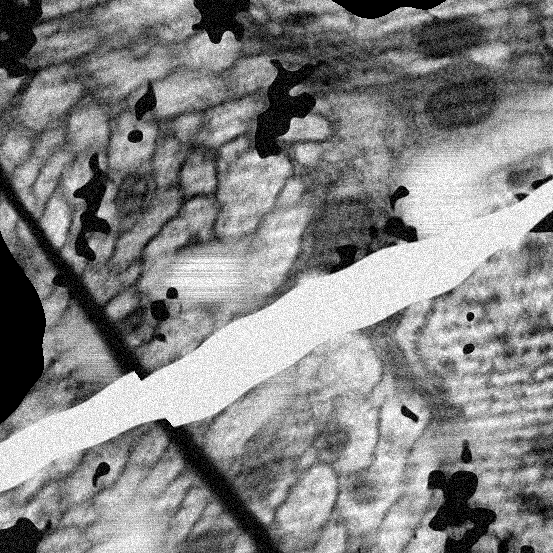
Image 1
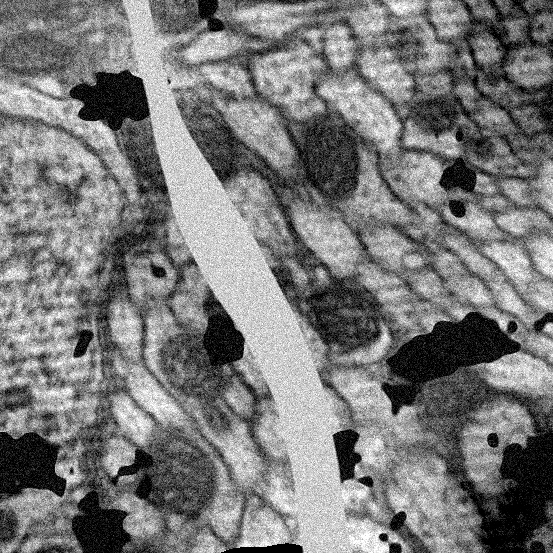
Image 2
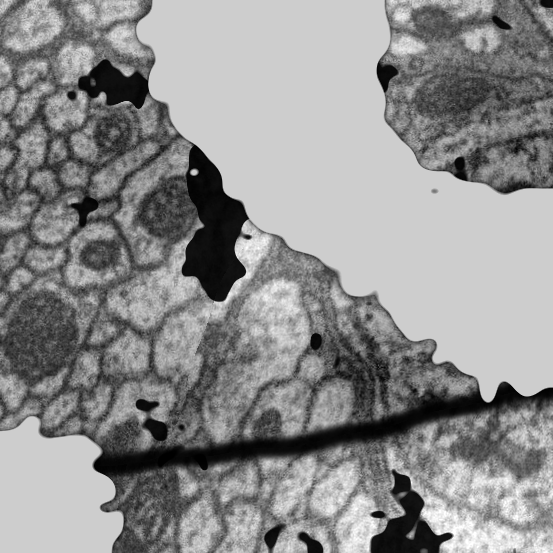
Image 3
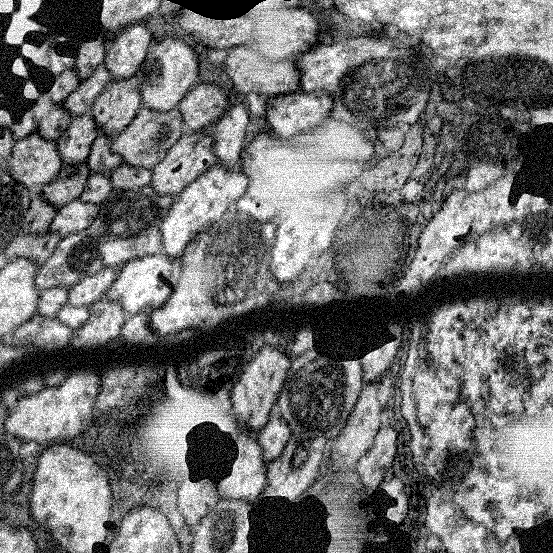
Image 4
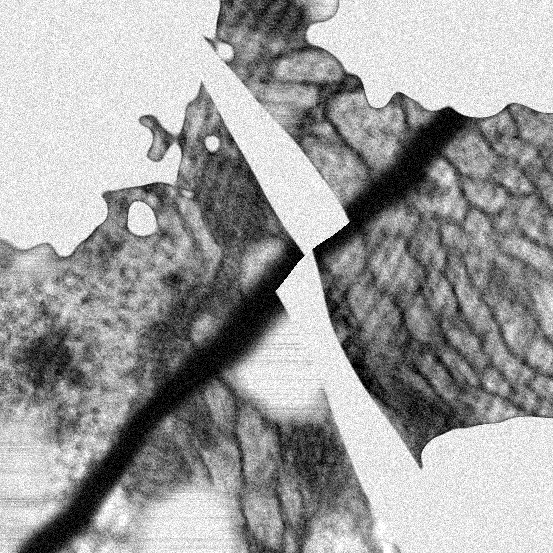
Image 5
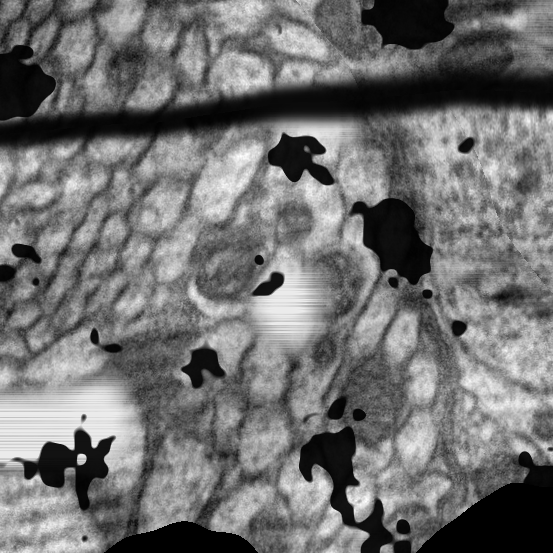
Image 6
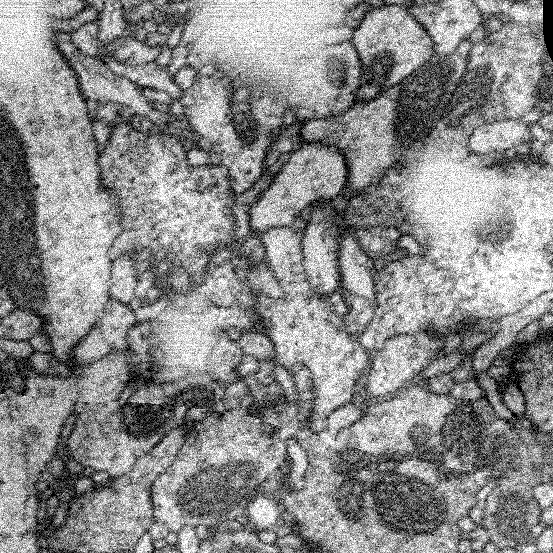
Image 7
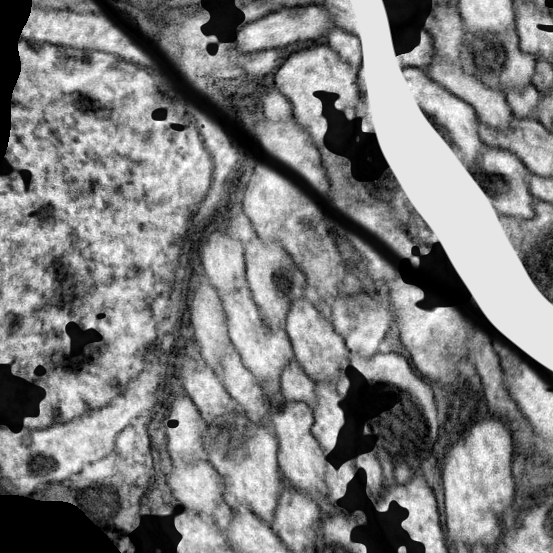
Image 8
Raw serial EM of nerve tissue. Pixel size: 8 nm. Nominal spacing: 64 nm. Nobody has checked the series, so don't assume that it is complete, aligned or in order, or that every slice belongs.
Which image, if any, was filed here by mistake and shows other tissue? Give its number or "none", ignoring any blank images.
7

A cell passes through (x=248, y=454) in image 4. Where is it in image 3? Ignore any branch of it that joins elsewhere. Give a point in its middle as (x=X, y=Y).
(x=199, y=528)

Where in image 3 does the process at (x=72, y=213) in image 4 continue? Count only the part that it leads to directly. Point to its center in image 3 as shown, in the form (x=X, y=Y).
(x=14, y=216)

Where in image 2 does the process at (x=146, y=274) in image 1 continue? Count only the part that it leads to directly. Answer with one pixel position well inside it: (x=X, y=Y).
(x=371, y=114)

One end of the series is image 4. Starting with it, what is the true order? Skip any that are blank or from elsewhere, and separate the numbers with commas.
4, 2, 6, 5, 1, 8, 3

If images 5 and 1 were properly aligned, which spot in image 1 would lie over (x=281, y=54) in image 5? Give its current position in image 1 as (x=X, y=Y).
(x=325, y=115)

